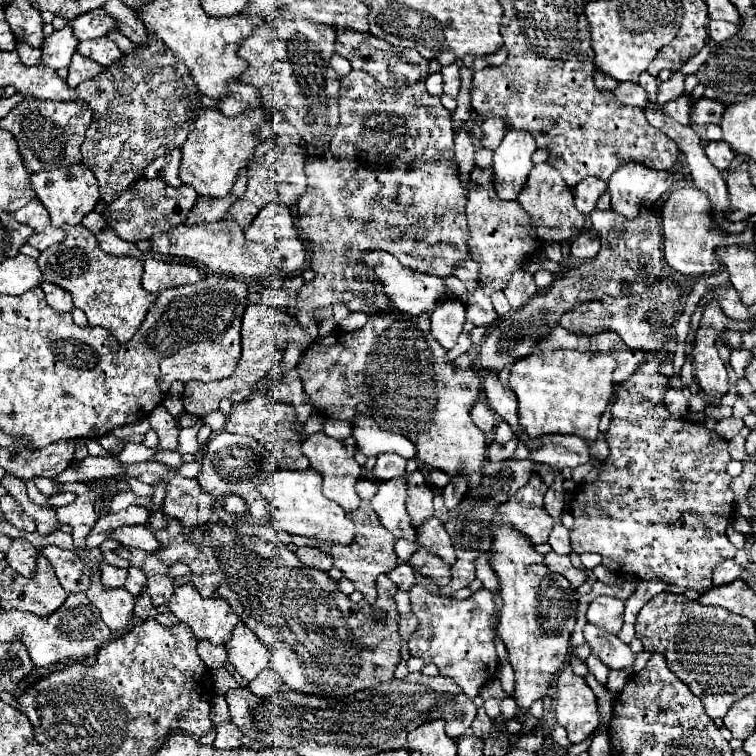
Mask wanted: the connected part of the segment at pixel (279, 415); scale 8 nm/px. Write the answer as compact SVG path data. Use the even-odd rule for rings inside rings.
M253 392L251 398L247 398L245 402L233 406L233 412L227 416L225 430L233 432L233 434L253 436L277 460L279 468L289 468L289 470L305 470L305 468L309 468L309 460L301 452L301 440L299 440L301 426L295 422L293 408L283 404L283 402L273 404L261 392Z

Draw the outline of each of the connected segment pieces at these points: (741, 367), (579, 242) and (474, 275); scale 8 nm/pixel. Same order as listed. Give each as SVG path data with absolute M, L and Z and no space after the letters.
M739 348L739 350L733 350L731 352L731 368L735 370L735 374L739 376L739 378L743 378L743 372L745 372L745 366L751 362L751 352L749 350L743 350L743 348Z
M579 236L571 242L571 256L573 258L583 258L583 260L593 260L595 254L599 252L599 248L601 248L601 244L599 244L597 236L593 240L583 240Z
M469 258L469 262L465 262L465 266L461 266L457 270L455 276L465 284L467 292L475 292L477 290L477 286L479 286L479 266L473 264L471 258Z

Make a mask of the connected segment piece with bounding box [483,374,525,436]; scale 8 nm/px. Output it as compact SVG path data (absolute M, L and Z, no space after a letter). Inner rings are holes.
M487 374L483 388L485 388L485 394L489 396L487 398L489 406L511 426L513 434L515 436L523 434L525 430L521 428L521 424L517 420L517 398L515 398L513 390L507 386L501 386L501 382L497 380L495 374Z

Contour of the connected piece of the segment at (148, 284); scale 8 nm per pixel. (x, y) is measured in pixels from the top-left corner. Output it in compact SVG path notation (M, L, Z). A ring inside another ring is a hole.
M147 258L143 262L143 268L145 272L141 284L147 292L155 292L155 294L159 294L165 288L193 284L205 278L205 272L199 266L181 264L181 262L163 262L157 258Z

